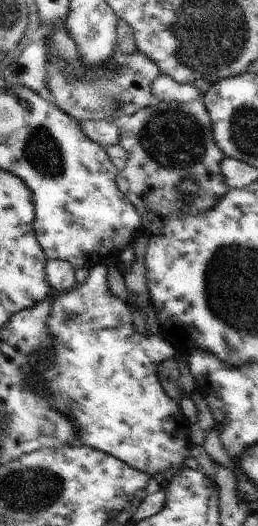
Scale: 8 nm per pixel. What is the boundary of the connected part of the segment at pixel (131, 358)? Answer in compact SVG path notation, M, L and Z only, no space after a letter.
M103 265L92 266L89 269L88 278L84 281L84 284L76 285L70 291L66 291L61 297L56 297L51 300L51 307L48 313L47 329L49 332L49 338L51 339L51 347L46 347L43 351L34 351L31 357L27 358L27 369L25 370L25 376L27 379L23 380L25 385L32 383L43 384L43 396L51 404L51 406L63 415L77 431L77 438L84 446L95 448L96 450L111 454L124 462L127 462L132 468L145 472L150 476L150 480L155 474L162 471L169 471L172 467L176 467L177 470L184 466L184 458L189 456L187 448L189 447L191 426L189 420L185 418L185 414L181 411L178 401L172 400L164 390L162 383L158 376L158 364L164 362L166 359L172 357L178 357L179 354L168 340L164 340L159 335L148 335L144 333L138 333L134 329L134 323L132 322L133 310L128 304L128 301L115 296L108 287L106 281L107 267Z

